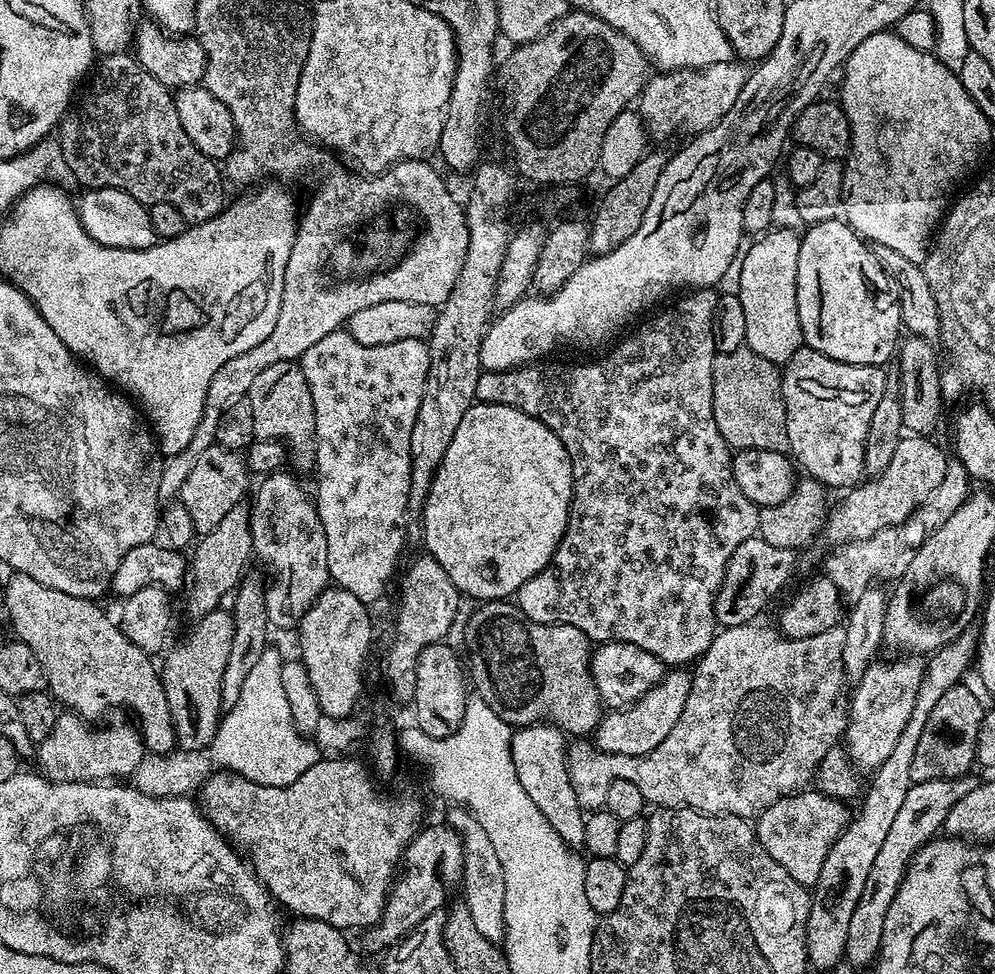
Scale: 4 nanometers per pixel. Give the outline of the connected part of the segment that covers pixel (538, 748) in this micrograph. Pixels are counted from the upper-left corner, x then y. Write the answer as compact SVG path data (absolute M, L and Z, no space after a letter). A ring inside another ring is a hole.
M526 724L517 727L512 734L512 761L518 774L518 782L522 782L522 790L530 794L534 806L546 814L550 826L558 830L562 842L566 842L573 850L584 848L586 838L585 809L580 807L574 786L568 773L568 758L566 755L565 733L554 724Z

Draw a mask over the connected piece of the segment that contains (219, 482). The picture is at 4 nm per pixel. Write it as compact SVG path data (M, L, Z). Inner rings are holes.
M214 443L202 450L202 454L198 454L194 468L190 470L186 482L182 482L182 490L178 497L178 503L190 514L190 522L194 522L197 533L214 530L214 526L218 526L218 522L222 522L222 518L226 518L226 514L234 510L234 506L241 504L249 495L248 479L248 466L245 457L239 451Z

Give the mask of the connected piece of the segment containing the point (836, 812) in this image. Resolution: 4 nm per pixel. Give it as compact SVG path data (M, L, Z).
M801 790L784 796L774 802L760 816L755 817L754 827L758 842L794 878L794 882L805 886L815 886L818 874L822 874L822 862L842 834L850 819L849 805L843 800L830 798L819 790Z

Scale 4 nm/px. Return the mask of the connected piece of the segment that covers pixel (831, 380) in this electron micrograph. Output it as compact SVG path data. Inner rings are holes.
M807 346L800 347L783 365L780 381L791 455L825 489L847 490L861 479L866 430L870 430L870 417L884 393L885 375L883 367L838 362Z

